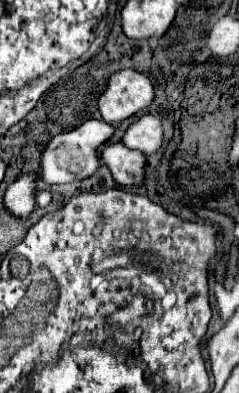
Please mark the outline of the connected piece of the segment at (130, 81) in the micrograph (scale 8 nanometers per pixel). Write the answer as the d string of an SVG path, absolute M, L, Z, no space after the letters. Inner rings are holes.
M123 69L107 79L105 91L97 99L97 111L103 121L119 123L141 109L145 109L153 99L151 81L133 69Z

